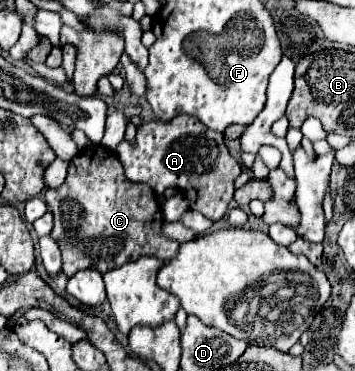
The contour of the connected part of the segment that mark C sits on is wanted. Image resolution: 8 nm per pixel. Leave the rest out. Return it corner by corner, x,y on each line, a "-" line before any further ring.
90,145
82,149
70,161
64,185
46,189
46,205
54,215
50,237
62,251
62,271
66,277
82,269
106,273
142,255
154,255
164,261
178,255
180,243
160,233
162,209
158,207
156,193
146,183
126,179
120,159
106,147

